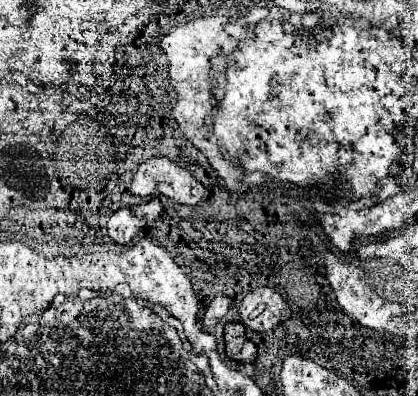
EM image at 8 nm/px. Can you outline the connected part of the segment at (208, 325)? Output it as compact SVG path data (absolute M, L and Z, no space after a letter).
M217 295L217 297L209 303L209 307L207 307L205 315L203 315L203 327L205 327L205 329L213 329L213 327L227 315L229 307L231 307L231 299L225 297L225 295Z

